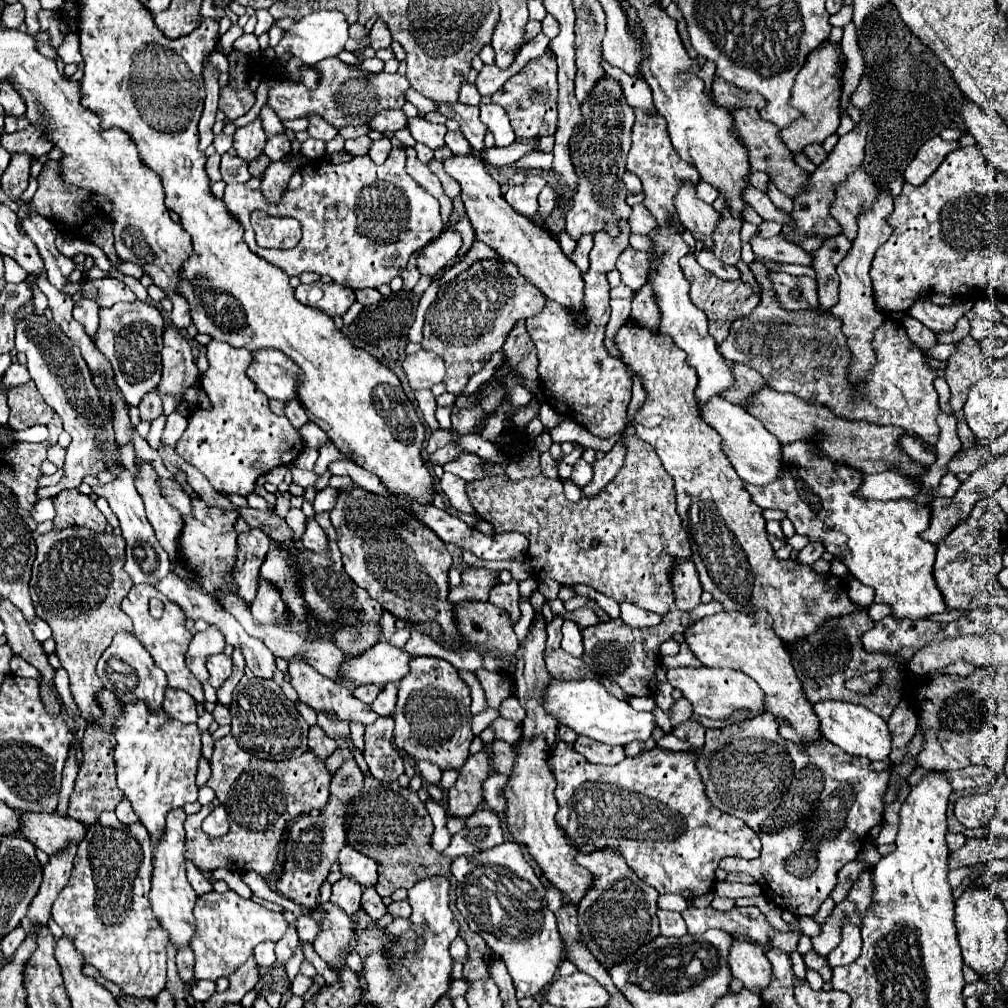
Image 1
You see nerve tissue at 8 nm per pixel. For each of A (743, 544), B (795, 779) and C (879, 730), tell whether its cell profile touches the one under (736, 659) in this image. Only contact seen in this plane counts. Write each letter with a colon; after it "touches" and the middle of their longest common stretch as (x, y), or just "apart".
A: touches (754, 612)
B: touches (795, 741)
C: touches (818, 720)

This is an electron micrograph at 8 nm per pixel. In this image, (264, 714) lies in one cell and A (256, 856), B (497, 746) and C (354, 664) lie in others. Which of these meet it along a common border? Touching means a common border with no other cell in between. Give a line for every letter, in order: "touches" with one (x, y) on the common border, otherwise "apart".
A: touches (260, 757)
B: apart
C: apart

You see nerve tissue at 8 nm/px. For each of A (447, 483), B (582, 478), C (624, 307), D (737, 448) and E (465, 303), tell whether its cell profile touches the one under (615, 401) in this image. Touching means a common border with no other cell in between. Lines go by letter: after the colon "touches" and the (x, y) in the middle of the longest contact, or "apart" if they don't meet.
A: apart
B: apart
C: touches (605, 331)
D: apart
E: touches (537, 313)

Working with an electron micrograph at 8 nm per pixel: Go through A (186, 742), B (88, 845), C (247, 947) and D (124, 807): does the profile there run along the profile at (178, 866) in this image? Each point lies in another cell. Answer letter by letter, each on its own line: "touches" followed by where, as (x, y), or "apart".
A: touches (164, 823)
B: touches (149, 900)
C: touches (194, 922)
D: apart

